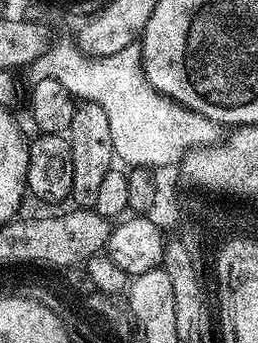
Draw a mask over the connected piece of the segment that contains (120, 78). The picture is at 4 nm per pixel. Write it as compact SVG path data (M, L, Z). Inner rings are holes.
M55 42L49 50L40 53L36 61L30 63L28 74L31 84L49 79L60 81L60 85L64 85L64 89L68 89L68 93L72 93L75 100L98 103L99 107L104 109L111 125L115 156L130 163L131 168L155 169L154 167L170 167L173 163L174 166L181 164L182 156L188 149L195 145L209 144L217 136L214 134L220 131L219 124L188 109L175 99L145 99L141 95L144 83L138 76L142 75L142 49L138 45L120 49L120 53L98 57L86 55L73 42ZM97 75L114 75L110 79L110 99L100 98L94 92L94 78ZM130 75L136 75L139 80Z

